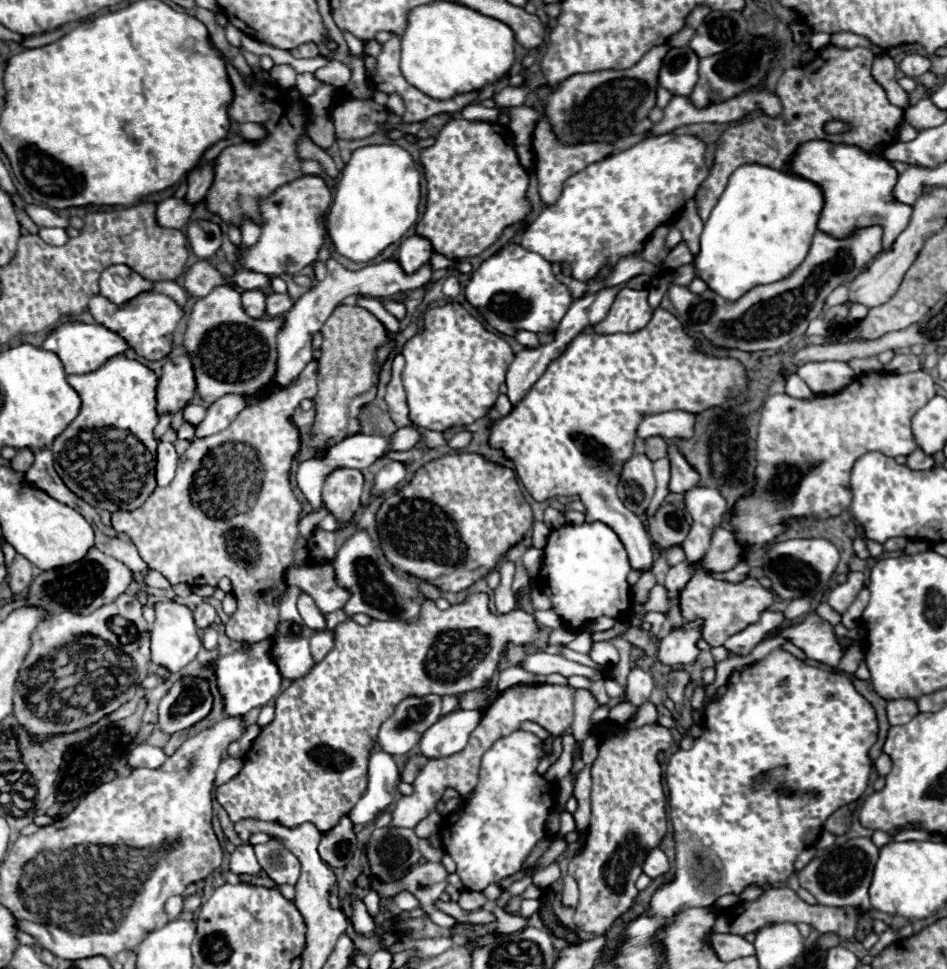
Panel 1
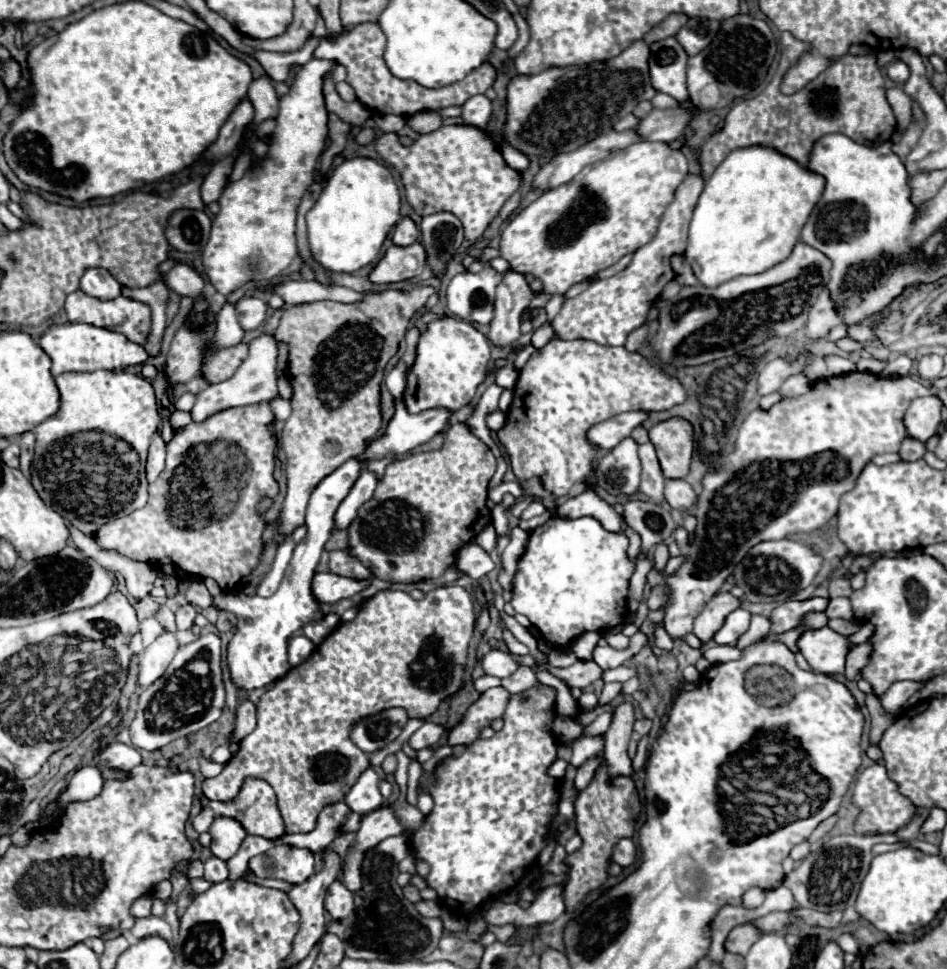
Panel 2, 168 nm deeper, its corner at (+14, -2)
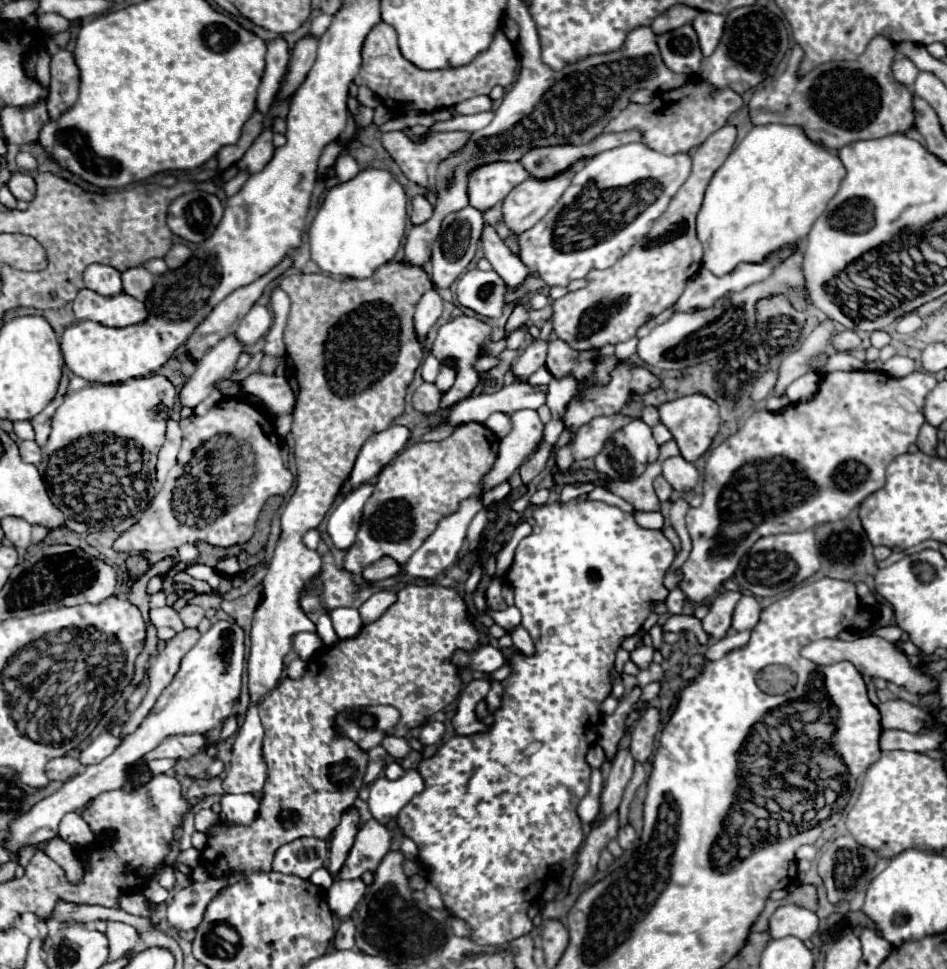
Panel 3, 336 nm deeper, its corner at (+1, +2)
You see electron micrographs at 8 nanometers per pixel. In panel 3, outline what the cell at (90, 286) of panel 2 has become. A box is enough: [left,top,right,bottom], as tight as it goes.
[83,264,123,296]

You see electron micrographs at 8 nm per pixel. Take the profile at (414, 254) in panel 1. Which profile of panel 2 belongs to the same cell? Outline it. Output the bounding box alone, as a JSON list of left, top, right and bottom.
[392,218,420,246]

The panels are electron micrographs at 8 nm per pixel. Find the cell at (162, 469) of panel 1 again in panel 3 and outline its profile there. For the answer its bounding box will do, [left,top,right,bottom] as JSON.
[157,420,181,480]

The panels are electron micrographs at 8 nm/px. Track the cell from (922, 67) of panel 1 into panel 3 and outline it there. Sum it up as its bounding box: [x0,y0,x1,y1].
[891,58,919,86]

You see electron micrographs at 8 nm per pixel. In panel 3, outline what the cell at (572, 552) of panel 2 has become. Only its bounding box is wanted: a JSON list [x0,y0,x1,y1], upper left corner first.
[397,494,677,946]

